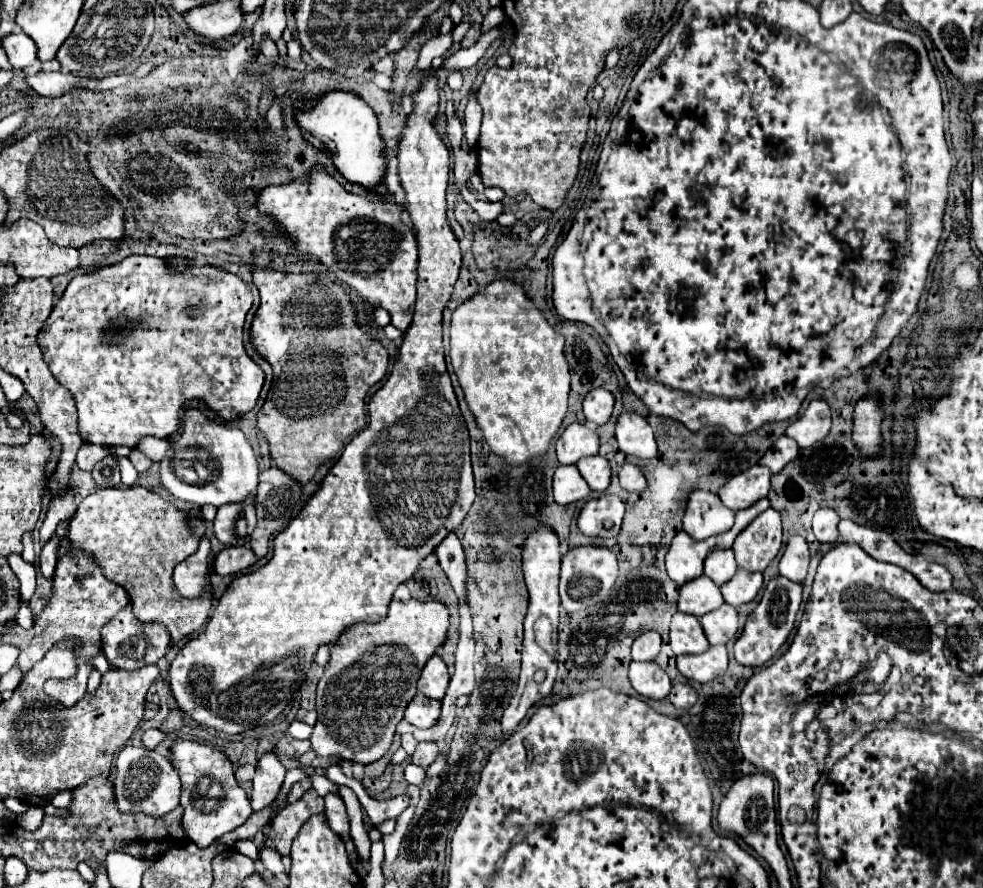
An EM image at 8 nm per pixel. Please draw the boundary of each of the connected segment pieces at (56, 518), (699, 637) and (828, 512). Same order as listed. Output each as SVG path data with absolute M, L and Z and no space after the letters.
M73 492L65 494L63 498L51 499L46 511L45 520L43 520L43 525L40 528L39 542L41 542L41 546L43 546L45 540L49 540L55 534L55 528L57 528L57 524L61 520L65 520L65 518L69 520L75 514L77 502L79 502L79 498Z
M675 612L673 620L671 620L671 648L675 652L675 656L681 654L703 654L705 650L709 650L709 640L705 638L701 624L695 616L691 614L683 614L683 612Z
M821 508L813 518L813 534L821 544L837 544L839 516L831 508Z

